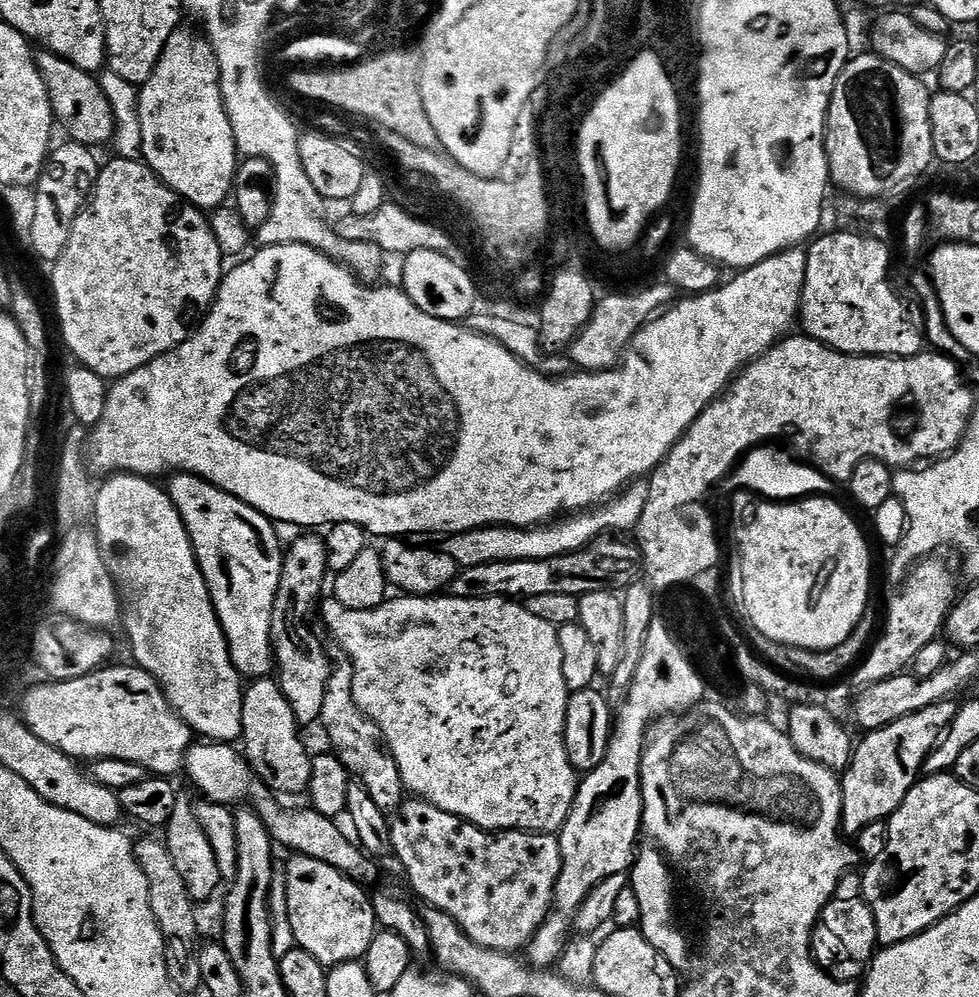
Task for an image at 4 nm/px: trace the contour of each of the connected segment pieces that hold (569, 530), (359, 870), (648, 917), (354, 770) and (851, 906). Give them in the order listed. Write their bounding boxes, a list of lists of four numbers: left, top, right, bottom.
[[450,482,648,568],[183,742,376,886],[630,847,690,970],[319,663,406,814],[812,896,877,981]]

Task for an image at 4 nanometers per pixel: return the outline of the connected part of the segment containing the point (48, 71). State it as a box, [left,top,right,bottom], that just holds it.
[35,50,116,146]

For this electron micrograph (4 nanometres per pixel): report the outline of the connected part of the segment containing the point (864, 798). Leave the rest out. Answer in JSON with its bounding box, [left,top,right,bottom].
[842,699,957,834]

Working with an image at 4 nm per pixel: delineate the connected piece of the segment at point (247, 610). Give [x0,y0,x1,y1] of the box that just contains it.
[166,472,284,678]

